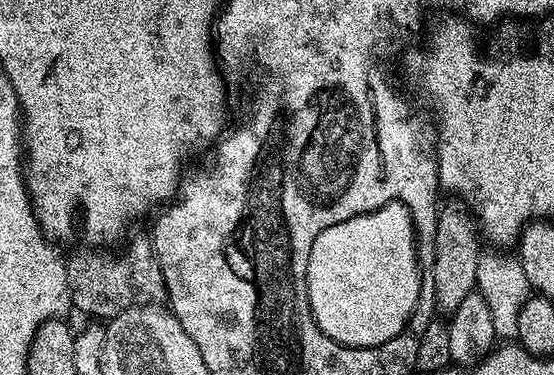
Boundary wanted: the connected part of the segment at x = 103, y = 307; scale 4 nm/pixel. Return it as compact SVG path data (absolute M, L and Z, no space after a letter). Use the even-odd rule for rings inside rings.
M150 235L133 236L122 245L124 248L119 253L111 252L115 250L96 250L91 246L83 246L80 252L66 257L72 309L76 308L77 311L91 316L87 318L98 318L106 322L130 308L159 306L166 301L165 278L161 274L159 260L155 257L155 247L151 244Z

